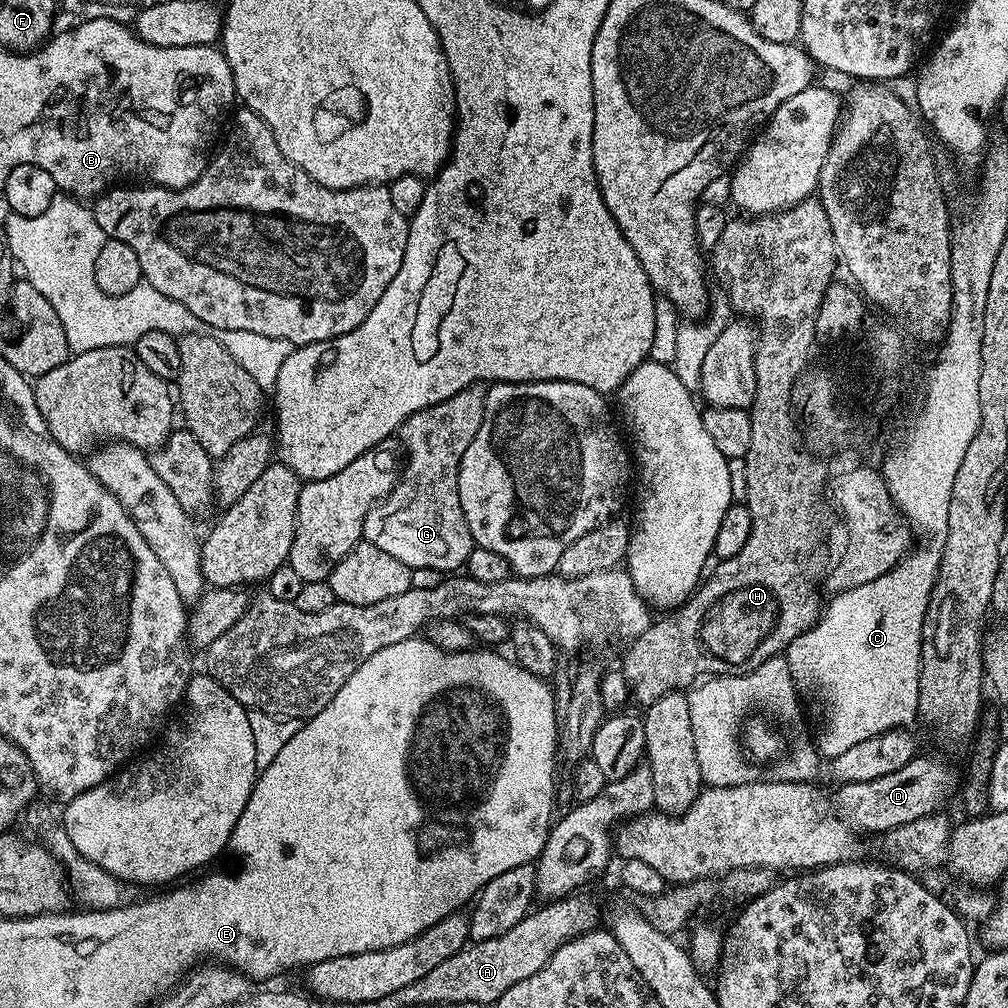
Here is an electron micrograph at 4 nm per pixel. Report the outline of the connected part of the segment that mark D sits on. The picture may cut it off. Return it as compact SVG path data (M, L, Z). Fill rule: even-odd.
M917 754L913 760L906 762L902 770L894 774L886 774L882 778L873 778L870 782L850 782L841 784L835 789L834 812L849 828L859 830L865 828L868 832L883 834L892 828L906 826L906 822L914 822L914 818L930 816L941 811L940 808L948 800L948 795L955 793L958 788L958 776L956 772L940 756L924 756Z

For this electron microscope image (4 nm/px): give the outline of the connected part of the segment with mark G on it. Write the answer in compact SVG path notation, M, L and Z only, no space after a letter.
M471 384L454 398L446 398L446 402L418 410L399 430L398 440L406 453L400 479L391 494L366 514L363 539L378 550L386 550L398 562L406 562L410 569L429 568L452 574L468 563L474 545L458 498L458 470L466 446L474 442L474 434L482 426L484 393L480 384Z

